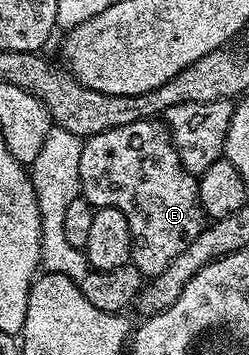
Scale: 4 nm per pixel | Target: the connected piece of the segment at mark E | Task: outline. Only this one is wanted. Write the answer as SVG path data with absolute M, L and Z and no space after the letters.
M159 118L134 121L130 125L118 125L118 129L106 129L106 133L87 136L83 140L82 161L78 161L80 193L90 201L93 209L113 207L126 213L132 234L131 262L145 277L162 273L194 237L206 226L204 206L200 203L200 184L197 176L185 169L172 143L172 133Z

